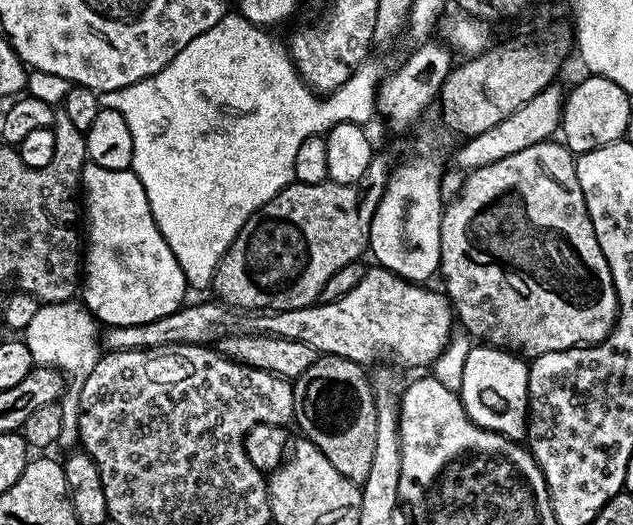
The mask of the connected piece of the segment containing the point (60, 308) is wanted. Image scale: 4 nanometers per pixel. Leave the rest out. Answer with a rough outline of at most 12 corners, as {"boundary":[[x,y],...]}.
{"boundary":[[77,299],[43,303],[25,328],[35,365],[67,378],[59,449],[79,445],[80,391],[102,357]]}

